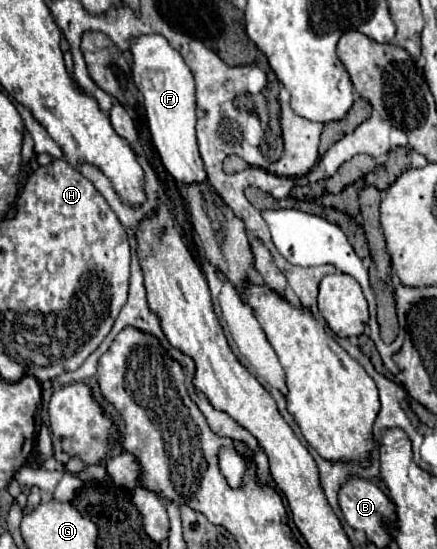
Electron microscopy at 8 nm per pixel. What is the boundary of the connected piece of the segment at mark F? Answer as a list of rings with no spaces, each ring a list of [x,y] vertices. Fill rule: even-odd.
[[[143,35],[131,45],[133,81],[143,95],[149,131],[159,157],[169,175],[183,187],[191,183],[205,183],[207,173],[197,145],[197,107],[195,107],[195,79],[183,57],[167,43],[163,35]]]

